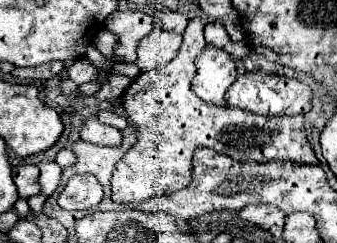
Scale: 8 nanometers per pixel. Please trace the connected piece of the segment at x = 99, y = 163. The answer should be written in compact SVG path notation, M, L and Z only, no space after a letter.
M127 127L123 133L123 141L117 147L103 147L103 145L93 145L93 143L85 143L85 141L77 141L73 143L73 153L77 157L75 165L63 169L63 177L61 177L61 185L65 185L71 177L71 173L91 173L99 179L101 185L105 185L105 197L101 201L101 211L109 211L109 209L122 209L112 211L123 211L125 205L123 203L113 203L111 201L111 185L109 179L113 175L115 163L117 159L121 159L125 155L125 151L129 151L135 143L135 127Z

